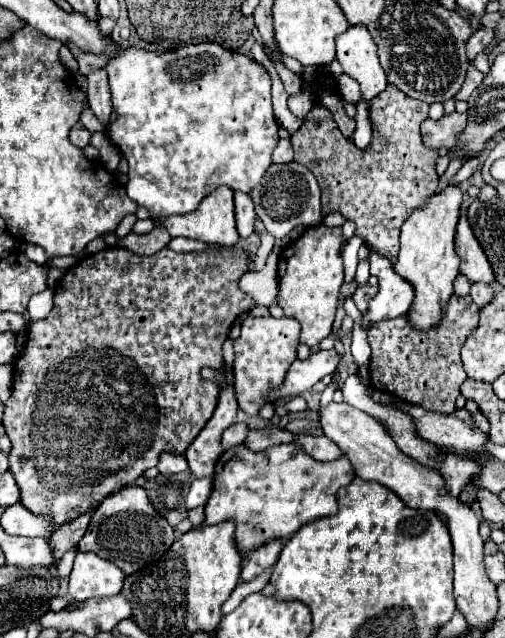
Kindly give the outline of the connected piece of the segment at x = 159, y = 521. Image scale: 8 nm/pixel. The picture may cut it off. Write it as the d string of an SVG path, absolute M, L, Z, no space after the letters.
M128 486L116 494L110 494L108 498L102 500L102 504L94 510L88 532L82 536L82 540L78 542L78 552L94 552L104 560L112 560L118 568L122 568L128 576L138 572L138 560L146 558L146 556L154 556L156 560L160 560L164 556L164 552L174 544L176 540L176 530L174 530L174 538L172 538L172 526L164 520L164 516L160 516L154 508L152 502L148 500L148 494L144 492L144 488L140 486Z

